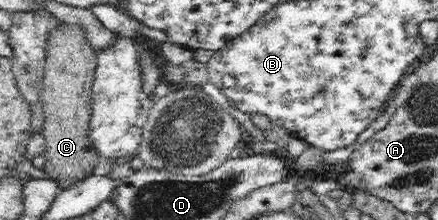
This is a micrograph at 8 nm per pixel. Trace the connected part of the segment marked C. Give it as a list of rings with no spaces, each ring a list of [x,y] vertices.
[[[60,17],[45,36],[46,61],[44,62],[44,78],[40,86],[41,110],[44,112],[42,131],[46,140],[46,149],[43,153],[46,158],[44,171],[49,177],[58,180],[62,188],[69,188],[75,182],[94,174],[94,168],[99,164],[98,156],[92,150],[87,140],[87,124],[91,116],[91,91],[94,84],[98,65],[98,53],[93,50],[85,25],[81,20],[66,20]]]

